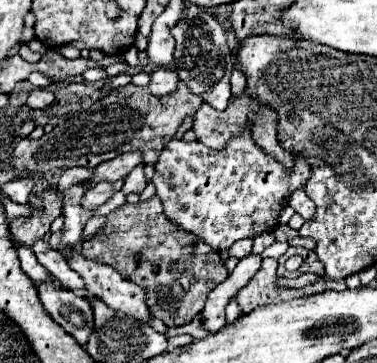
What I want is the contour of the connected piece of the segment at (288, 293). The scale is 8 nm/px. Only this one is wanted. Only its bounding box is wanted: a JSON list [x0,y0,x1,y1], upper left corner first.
[237,259,337,313]

